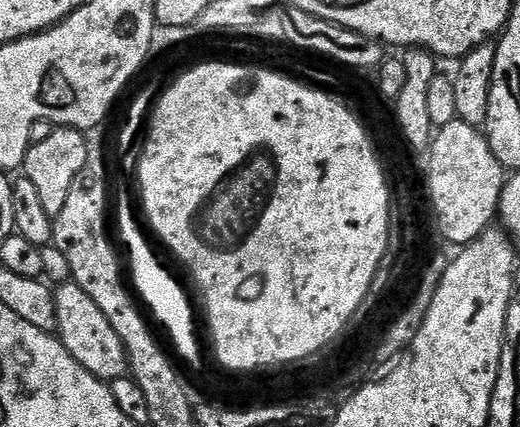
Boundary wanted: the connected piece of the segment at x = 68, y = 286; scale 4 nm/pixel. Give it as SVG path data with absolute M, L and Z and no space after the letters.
M72 280L63 282L54 290L54 330L56 336L68 348L68 352L81 364L92 376L103 380L113 380L123 377L127 373L126 350L122 347L122 341L116 332L108 324L108 318L84 292Z

